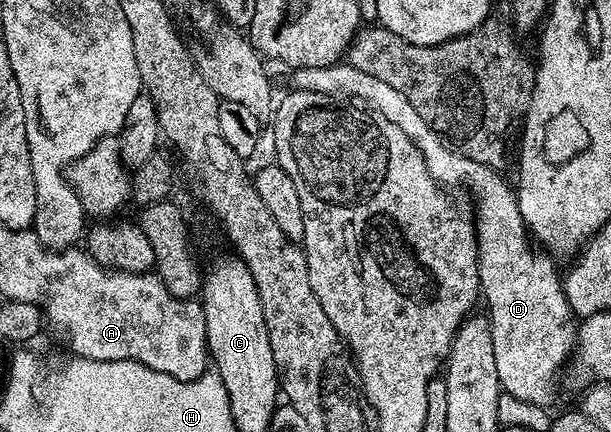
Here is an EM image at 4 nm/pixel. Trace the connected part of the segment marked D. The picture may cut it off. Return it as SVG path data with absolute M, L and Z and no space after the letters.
M348 62L330 64L329 66L305 66L291 68L290 87L297 92L312 92L325 94L332 98L342 97L342 92L353 96L354 101L365 105L374 115L382 116L393 122L417 146L419 153L425 158L426 168L430 176L441 186L447 184L467 184L469 191L475 195L475 208L479 213L473 216L475 237L479 239L479 290L482 299L487 300L486 315L491 321L491 337L493 338L493 358L497 362L497 378L500 389L507 392L515 400L524 400L527 404L547 404L555 396L555 379L559 371L564 371L569 357L575 351L577 339L577 317L572 312L567 295L563 292L563 282L560 273L555 273L556 261L546 251L540 250L533 243L527 230L527 224L521 218L519 197L516 191L499 177L500 173L483 163L473 162L446 144L443 138L436 134L421 114L417 113L409 103L405 94L398 93L393 86L386 85L381 78L366 74Z

